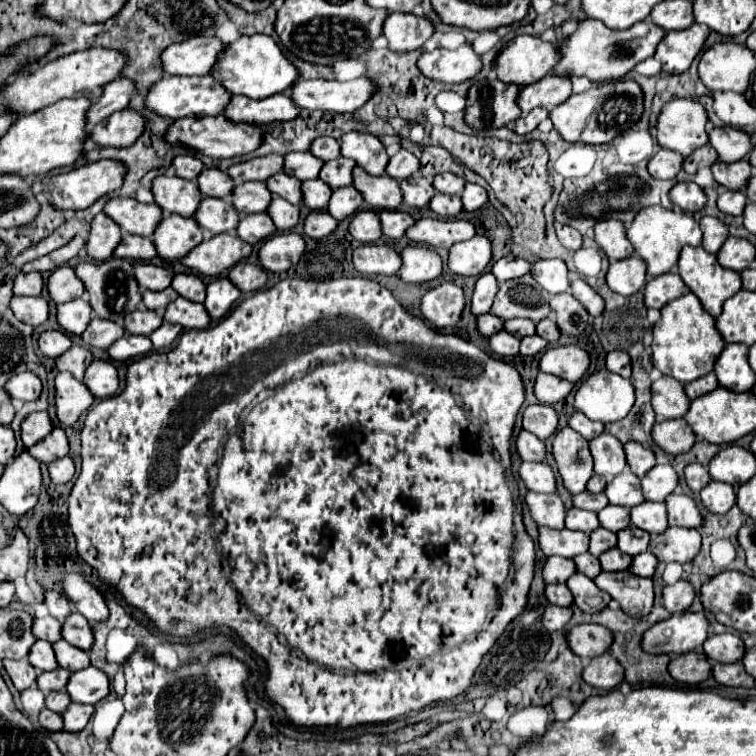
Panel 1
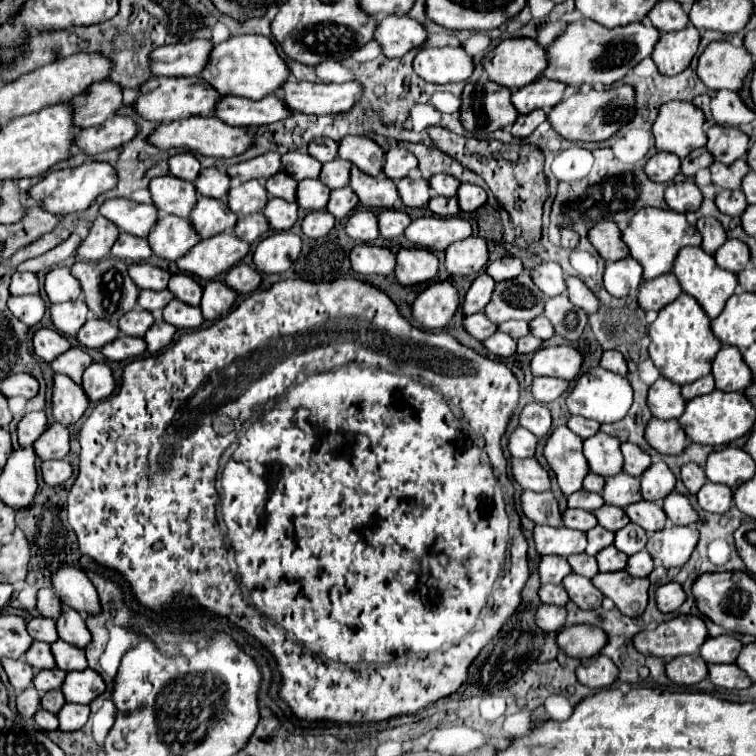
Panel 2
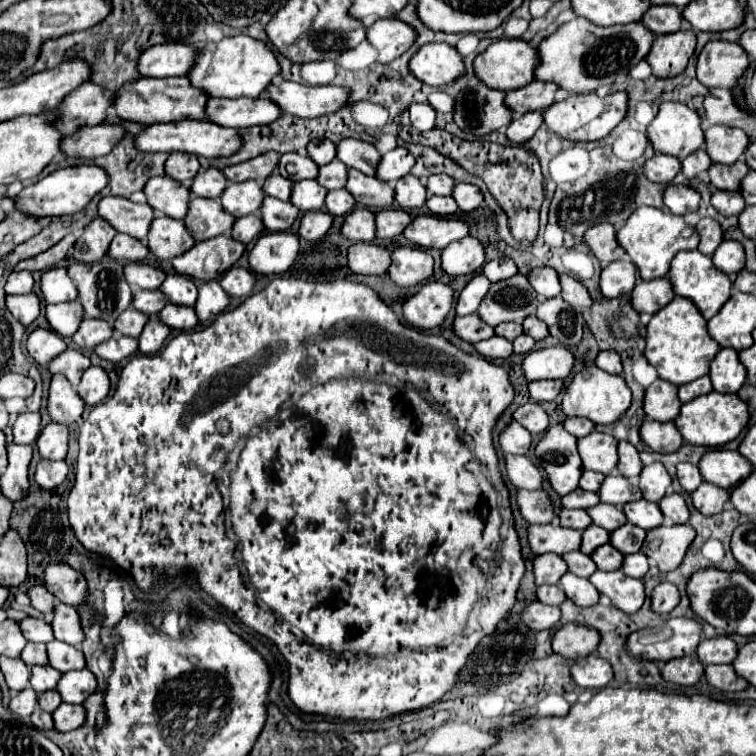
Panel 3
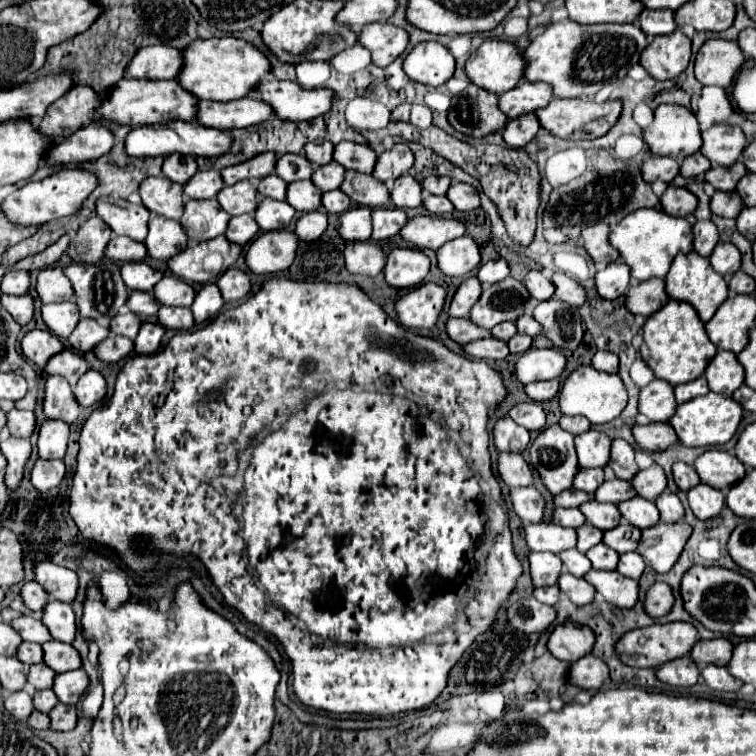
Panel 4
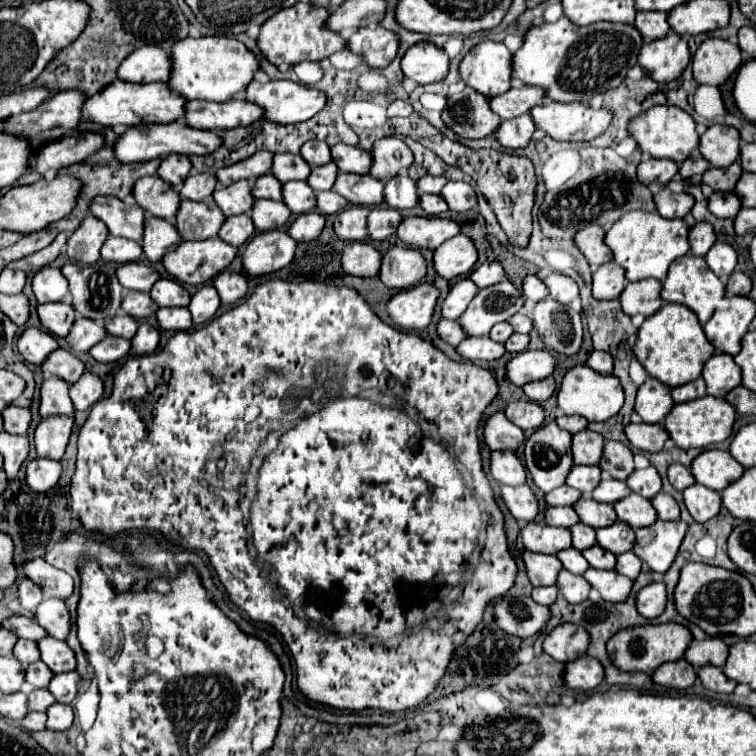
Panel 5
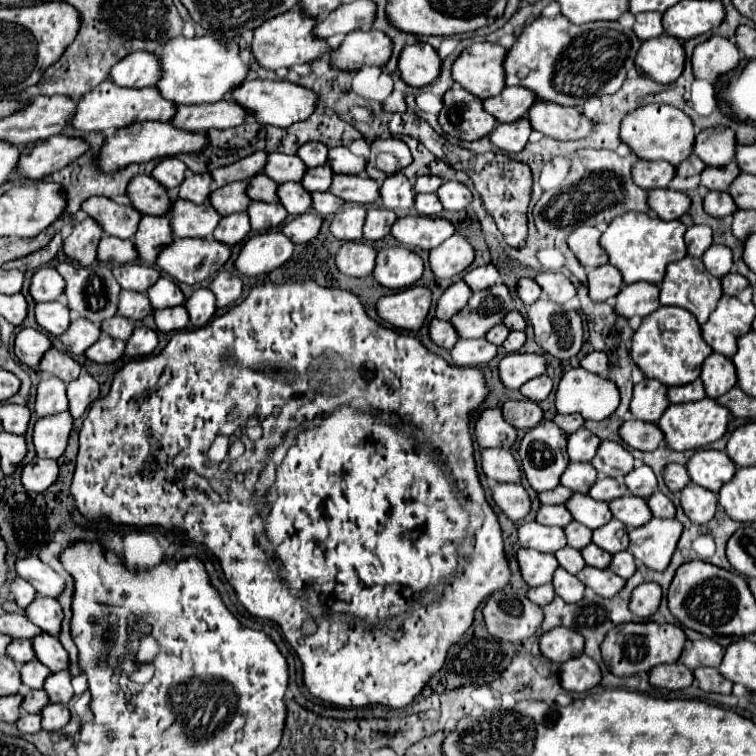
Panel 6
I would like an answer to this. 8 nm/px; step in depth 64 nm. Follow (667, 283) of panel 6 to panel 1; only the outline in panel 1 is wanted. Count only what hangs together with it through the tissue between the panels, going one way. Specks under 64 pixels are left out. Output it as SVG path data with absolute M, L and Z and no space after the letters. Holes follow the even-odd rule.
M686 246L682 248L680 252L680 260L678 260L678 274L680 278L684 280L684 284L690 288L690 292L694 292L698 296L698 300L702 302L704 310L710 314L710 316L720 316L722 312L722 304L734 296L738 290L742 290L742 280L740 280L740 274L736 274L734 270L728 270L728 268L722 268L716 260L714 254L706 252L702 246Z

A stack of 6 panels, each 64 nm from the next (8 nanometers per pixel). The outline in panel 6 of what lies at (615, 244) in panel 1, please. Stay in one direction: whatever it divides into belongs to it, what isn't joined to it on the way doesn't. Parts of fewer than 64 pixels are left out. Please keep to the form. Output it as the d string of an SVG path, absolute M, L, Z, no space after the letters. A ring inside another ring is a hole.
M580 226L568 236L568 248L587 272L608 262L602 248L598 248L598 240L600 232L594 226Z

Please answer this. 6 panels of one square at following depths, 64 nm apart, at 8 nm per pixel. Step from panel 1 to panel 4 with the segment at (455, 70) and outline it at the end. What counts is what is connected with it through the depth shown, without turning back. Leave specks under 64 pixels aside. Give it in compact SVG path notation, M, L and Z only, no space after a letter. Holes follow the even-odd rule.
M422 42L404 58L402 68L414 82L442 86L454 74L454 56L438 42Z

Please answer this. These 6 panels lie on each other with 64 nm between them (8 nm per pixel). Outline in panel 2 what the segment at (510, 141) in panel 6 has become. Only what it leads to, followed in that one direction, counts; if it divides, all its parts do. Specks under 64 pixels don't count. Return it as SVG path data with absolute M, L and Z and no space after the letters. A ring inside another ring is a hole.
M534 110L534 112L526 114L526 116L518 116L518 120L512 124L510 134L512 134L514 138L518 138L518 140L524 140L524 138L528 138L544 120L546 120L546 114L544 114L542 110Z

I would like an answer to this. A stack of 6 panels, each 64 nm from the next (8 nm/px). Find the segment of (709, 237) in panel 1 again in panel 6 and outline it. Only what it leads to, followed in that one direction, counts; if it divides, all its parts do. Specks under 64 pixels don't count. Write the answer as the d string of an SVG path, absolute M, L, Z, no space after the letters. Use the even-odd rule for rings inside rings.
M690 226L684 234L688 256L700 258L702 252L712 244L712 230L708 226Z

